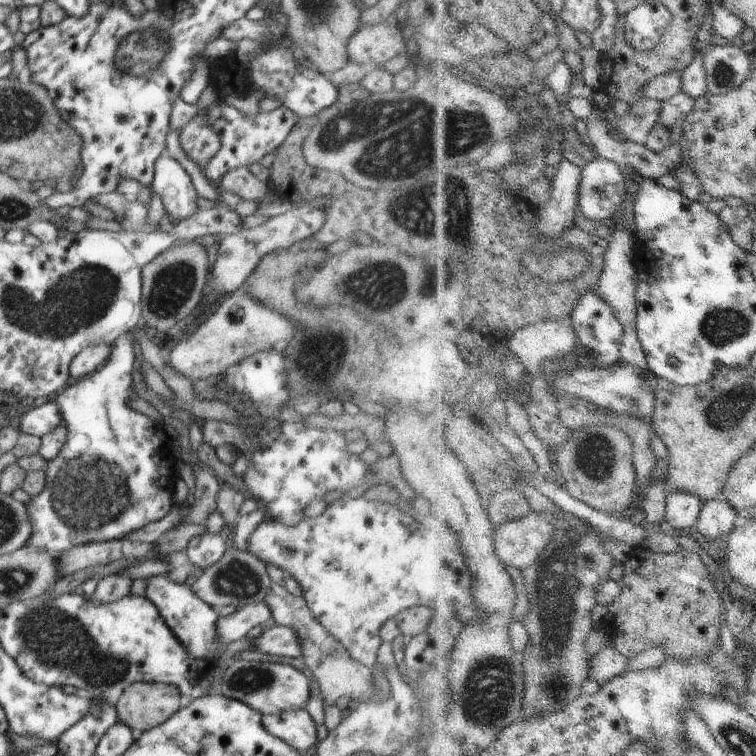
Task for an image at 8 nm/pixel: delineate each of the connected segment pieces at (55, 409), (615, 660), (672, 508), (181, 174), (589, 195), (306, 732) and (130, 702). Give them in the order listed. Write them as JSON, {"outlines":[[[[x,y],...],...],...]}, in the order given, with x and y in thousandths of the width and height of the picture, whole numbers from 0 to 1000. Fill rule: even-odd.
{"outlines":[[[[63,532],[62,534],[56,534],[52,540],[42,540],[42,542],[34,545],[34,548],[28,552],[26,569],[34,575],[46,575],[56,581],[61,574],[70,571],[71,567],[77,567],[77,563],[82,561],[81,544],[74,532]]],[[[810,849],[786,868],[784,876],[782,897],[799,906],[802,902],[828,892],[832,888],[833,872],[821,865]]],[[[890,652],[882,656],[881,698],[893,698],[896,705],[909,705],[925,693],[931,661],[911,652]]],[[[214,204],[205,216],[200,251],[214,266],[225,292],[234,295],[262,279],[262,259],[251,233],[235,213]]],[[[792,208],[772,224],[769,247],[769,278],[787,296],[807,291],[828,267],[825,221]]],[[[403,938],[349,946],[348,960],[357,972],[382,983],[399,999],[418,984],[418,959]]],[[[176,903],[151,925],[155,950],[180,972],[224,952],[242,933],[242,915],[231,906]]]]}

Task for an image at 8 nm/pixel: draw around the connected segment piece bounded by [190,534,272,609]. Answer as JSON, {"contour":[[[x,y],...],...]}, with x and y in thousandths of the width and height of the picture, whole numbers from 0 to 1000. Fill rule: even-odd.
{"contour":[[[310,706],[303,710],[298,733],[294,739],[282,749],[270,753],[262,761],[262,767],[257,770],[251,779],[269,792],[280,804],[302,803],[304,800],[323,803],[328,799],[343,799],[349,795],[360,770],[352,755],[352,747],[331,729],[316,729],[310,725]]]}

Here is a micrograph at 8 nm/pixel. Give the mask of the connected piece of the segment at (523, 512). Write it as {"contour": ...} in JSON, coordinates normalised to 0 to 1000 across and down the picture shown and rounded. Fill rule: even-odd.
{"contour":[[[684,648],[659,651],[647,667],[647,683],[656,697],[690,687],[705,677],[700,659]]]}

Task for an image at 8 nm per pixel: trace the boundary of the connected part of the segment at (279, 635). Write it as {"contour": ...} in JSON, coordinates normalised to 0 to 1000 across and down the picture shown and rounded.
{"contour":[[[364,827],[349,833],[344,844],[335,847],[339,856],[347,864],[368,866],[386,870],[401,868],[398,860],[398,847],[393,841],[393,835],[385,829]]]}

